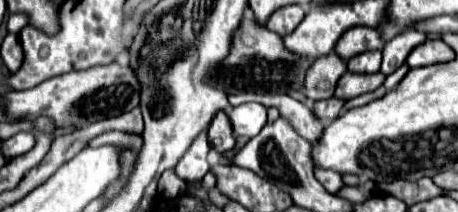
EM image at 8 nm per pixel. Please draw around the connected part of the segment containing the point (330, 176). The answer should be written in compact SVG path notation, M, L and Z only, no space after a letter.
M315 169L315 177L317 181L329 191L329 193L339 193L345 185L343 185L343 179L339 177L339 173L335 171L329 171L329 169Z

